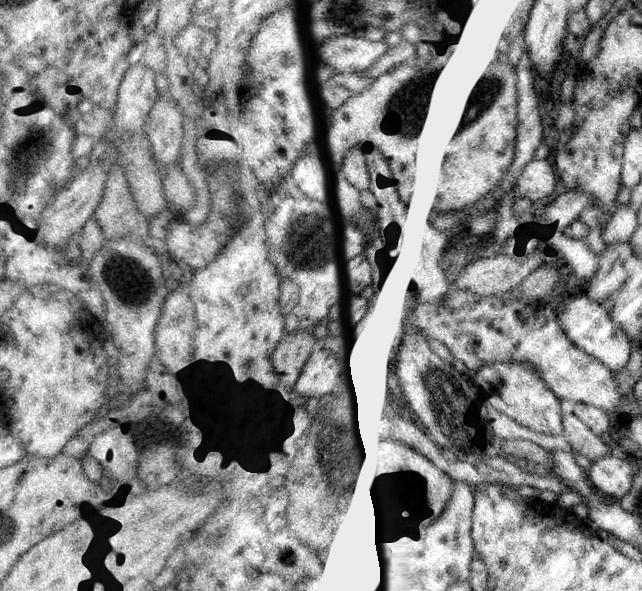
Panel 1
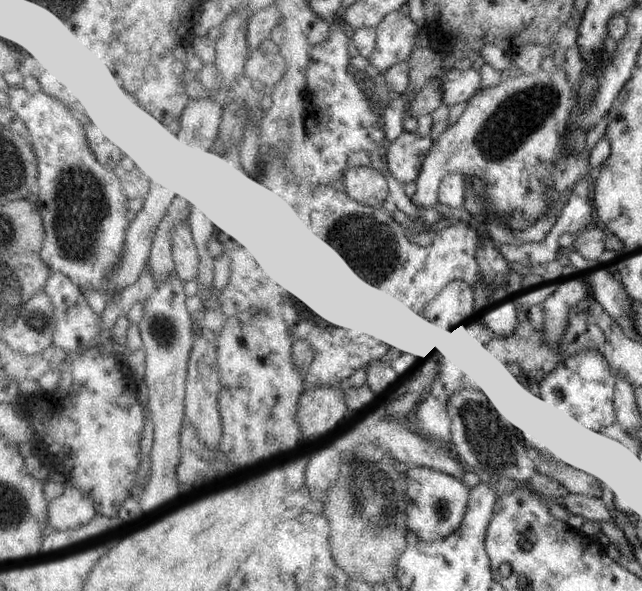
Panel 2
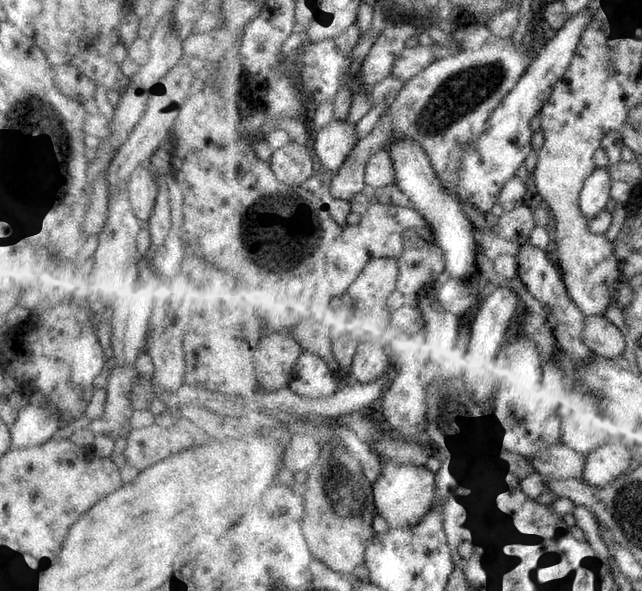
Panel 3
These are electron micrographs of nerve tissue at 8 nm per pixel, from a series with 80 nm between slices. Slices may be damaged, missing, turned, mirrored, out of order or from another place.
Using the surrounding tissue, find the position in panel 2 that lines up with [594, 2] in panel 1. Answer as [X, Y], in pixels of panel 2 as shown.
[639, 13]

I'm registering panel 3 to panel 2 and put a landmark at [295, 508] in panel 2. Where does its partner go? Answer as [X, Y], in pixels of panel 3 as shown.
[273, 483]

